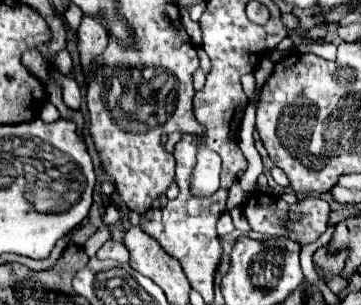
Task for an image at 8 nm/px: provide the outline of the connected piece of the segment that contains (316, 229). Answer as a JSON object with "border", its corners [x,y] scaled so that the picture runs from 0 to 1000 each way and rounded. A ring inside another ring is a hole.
{"border":[[[734,633],[734,639],[706,639],[684,652],[673,672],[673,705],[684,711],[701,757],[729,770],[784,770],[812,790],[828,790],[834,803],[873,797],[900,764],[911,698],[917,698],[911,666],[884,646],[850,646],[850,652],[834,652],[823,672],[795,672],[784,652],[767,652]]]}

